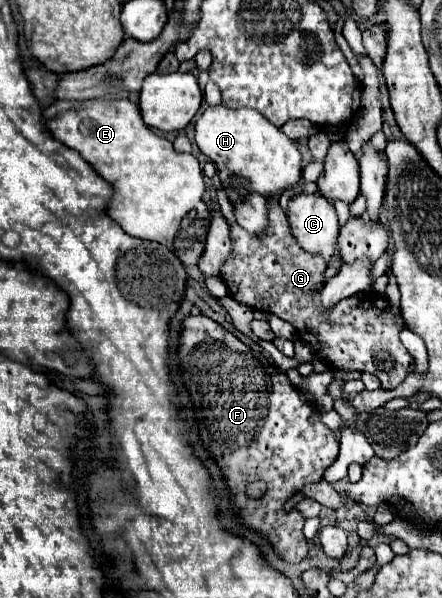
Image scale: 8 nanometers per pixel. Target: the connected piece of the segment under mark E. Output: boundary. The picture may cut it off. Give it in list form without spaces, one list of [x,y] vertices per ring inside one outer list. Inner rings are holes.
[[[88,99],[74,103],[54,101],[50,107],[44,109],[44,119],[46,127],[58,141],[62,141],[70,149],[76,149],[114,187],[116,193],[108,205],[108,215],[128,235],[166,245],[178,255],[178,259],[186,267],[198,265],[210,229],[210,211],[202,199],[206,193],[206,185],[200,171],[200,163],[192,153],[178,153],[166,137],[156,135],[148,125],[144,125],[138,105],[134,105],[130,99]]]

